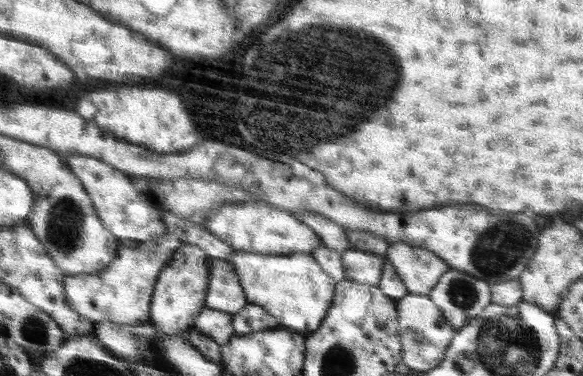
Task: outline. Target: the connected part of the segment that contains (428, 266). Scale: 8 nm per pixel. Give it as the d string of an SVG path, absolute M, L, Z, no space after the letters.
M408 242L388 245L385 258L392 262L396 273L409 293L427 295L449 270L448 264L426 248Z

